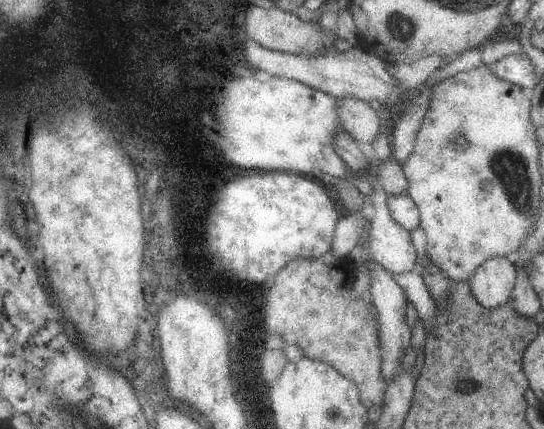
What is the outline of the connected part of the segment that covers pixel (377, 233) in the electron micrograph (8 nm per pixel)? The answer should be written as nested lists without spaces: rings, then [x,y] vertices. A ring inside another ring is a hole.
[[[372,183],[373,202],[369,203],[369,219],[371,221],[371,229],[369,229],[369,237],[365,243],[355,246],[355,249],[348,253],[351,259],[357,263],[365,263],[365,261],[373,261],[377,265],[381,265],[383,269],[393,274],[410,272],[416,266],[417,253],[411,241],[410,232],[395,223],[389,215],[389,207],[387,207],[387,193],[383,191],[383,187],[379,183]]]

